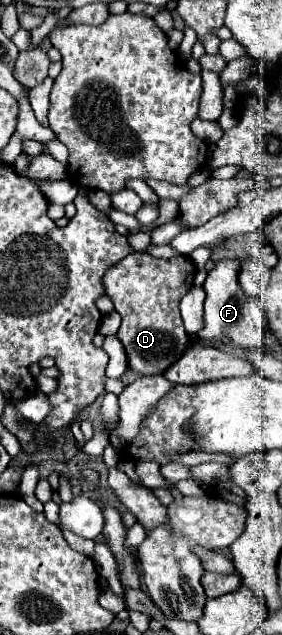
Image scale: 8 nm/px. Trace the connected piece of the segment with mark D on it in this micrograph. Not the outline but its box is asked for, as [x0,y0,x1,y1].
[103,251,195,375]

